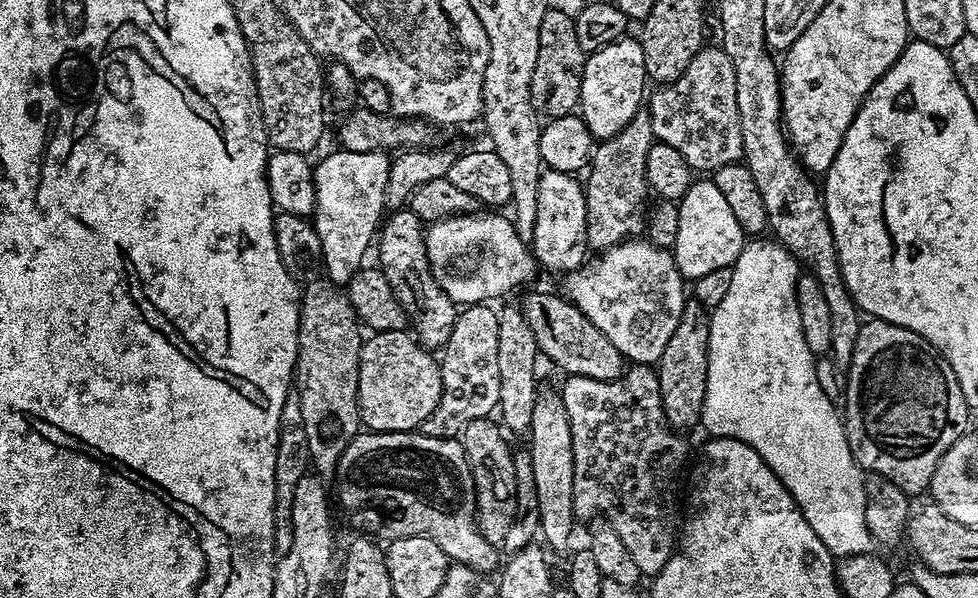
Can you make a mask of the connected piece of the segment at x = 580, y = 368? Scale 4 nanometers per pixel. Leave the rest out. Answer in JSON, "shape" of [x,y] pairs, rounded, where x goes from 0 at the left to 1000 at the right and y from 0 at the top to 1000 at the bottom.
{"shape":[[[542,488],[532,505],[533,522],[546,557],[549,587],[581,629],[610,632],[611,637],[626,637],[634,629],[640,615],[635,589],[591,518],[589,508],[573,495],[560,488]]]}

